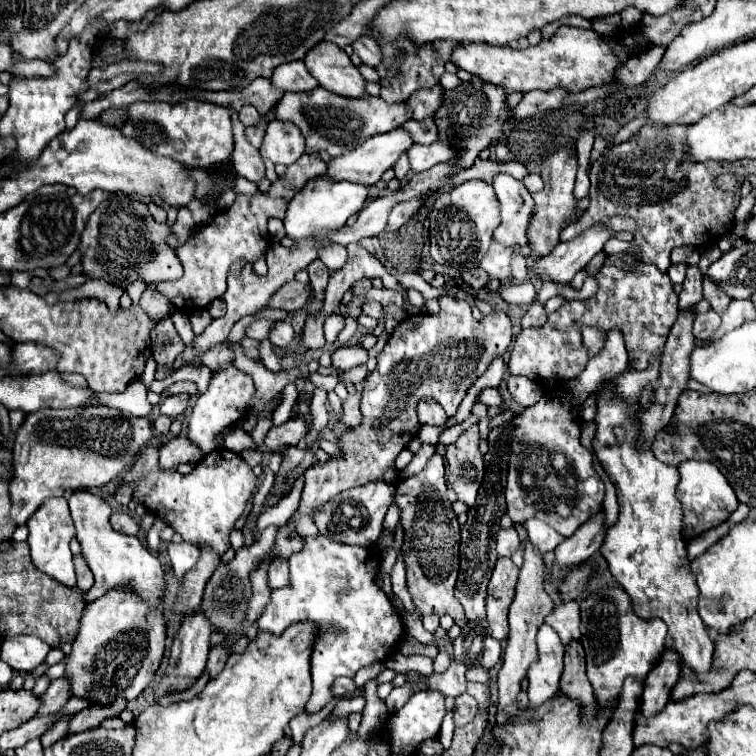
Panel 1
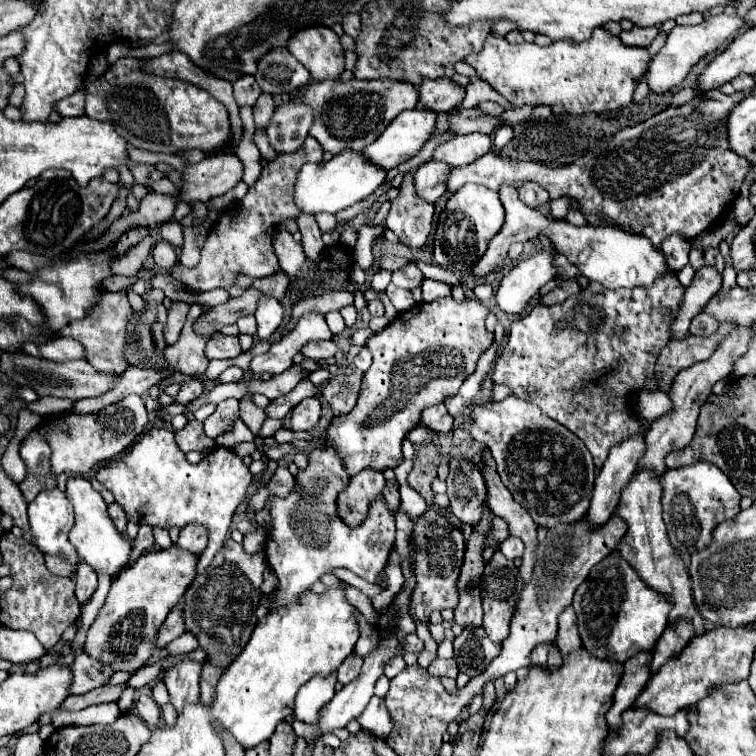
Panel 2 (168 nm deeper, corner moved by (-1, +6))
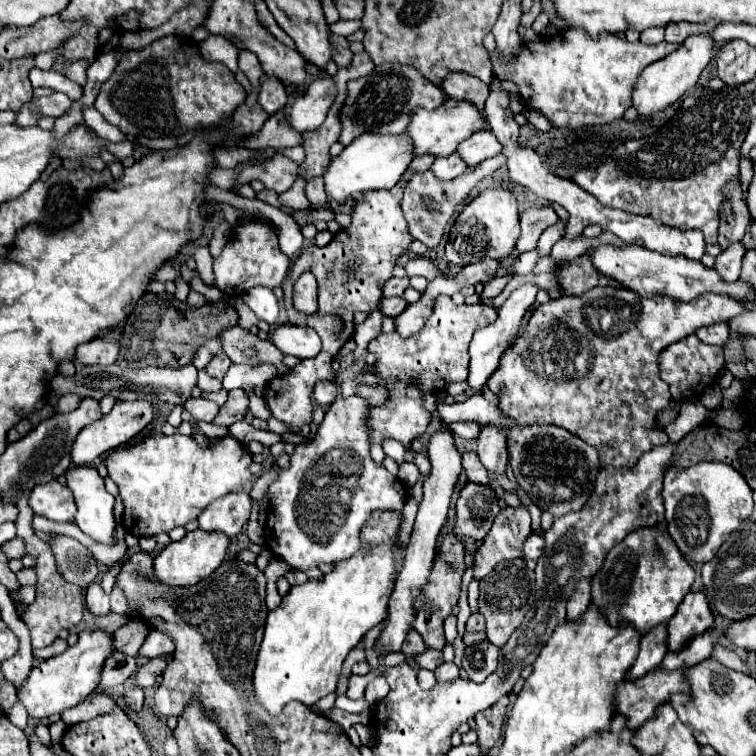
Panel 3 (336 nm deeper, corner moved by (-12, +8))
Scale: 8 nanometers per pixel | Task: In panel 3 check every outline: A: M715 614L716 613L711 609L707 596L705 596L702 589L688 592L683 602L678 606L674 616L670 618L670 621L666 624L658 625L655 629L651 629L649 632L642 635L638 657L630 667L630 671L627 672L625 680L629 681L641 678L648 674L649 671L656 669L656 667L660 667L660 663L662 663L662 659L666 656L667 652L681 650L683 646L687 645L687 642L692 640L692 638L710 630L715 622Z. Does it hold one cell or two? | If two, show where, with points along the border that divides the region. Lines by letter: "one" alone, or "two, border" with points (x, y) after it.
A: two, border (666, 624), (666, 641), (669, 651)

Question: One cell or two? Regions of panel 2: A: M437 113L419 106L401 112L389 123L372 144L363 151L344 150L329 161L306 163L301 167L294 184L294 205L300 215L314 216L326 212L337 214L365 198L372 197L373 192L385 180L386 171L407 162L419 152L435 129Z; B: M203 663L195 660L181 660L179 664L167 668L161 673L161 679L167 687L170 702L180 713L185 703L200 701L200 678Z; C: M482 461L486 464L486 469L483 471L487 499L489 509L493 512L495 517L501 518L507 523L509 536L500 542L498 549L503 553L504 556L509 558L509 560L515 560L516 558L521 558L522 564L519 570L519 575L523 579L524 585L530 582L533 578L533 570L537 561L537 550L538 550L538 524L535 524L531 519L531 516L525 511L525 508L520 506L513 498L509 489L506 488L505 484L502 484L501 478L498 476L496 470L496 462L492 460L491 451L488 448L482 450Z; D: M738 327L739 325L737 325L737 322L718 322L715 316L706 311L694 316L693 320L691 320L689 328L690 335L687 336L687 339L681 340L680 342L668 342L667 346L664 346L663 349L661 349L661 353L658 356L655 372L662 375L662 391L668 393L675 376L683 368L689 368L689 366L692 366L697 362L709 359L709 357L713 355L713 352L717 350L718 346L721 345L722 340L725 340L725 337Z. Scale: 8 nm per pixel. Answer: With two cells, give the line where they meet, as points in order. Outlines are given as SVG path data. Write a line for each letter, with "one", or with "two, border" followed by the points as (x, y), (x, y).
A: two, border (362, 151), (361, 154), (370, 163), (386, 170)
B: one
C: two, border (509, 535), (513, 535), (522, 541), (523, 552), (521, 557)
D: two, border (720, 322), (710, 335), (690, 335)

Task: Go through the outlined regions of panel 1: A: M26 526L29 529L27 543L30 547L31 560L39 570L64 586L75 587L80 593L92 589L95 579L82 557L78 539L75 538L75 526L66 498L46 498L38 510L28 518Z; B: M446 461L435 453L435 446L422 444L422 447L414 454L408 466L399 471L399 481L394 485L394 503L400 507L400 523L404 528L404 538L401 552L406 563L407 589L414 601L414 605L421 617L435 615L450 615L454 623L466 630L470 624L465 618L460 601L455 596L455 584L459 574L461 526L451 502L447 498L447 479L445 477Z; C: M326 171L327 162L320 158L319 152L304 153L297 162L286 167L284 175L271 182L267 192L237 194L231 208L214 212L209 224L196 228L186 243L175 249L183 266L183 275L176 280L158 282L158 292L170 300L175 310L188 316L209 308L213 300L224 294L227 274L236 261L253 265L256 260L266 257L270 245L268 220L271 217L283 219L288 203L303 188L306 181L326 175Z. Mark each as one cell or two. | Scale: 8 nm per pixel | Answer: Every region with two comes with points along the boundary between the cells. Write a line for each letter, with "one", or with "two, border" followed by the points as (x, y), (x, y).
A: two, border (74, 537), (70, 541), (70, 550), (76, 576), (75, 587)
B: two, border (434, 452), (415, 475), (400, 478)
C: one

